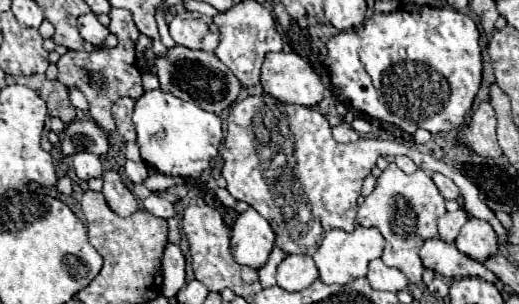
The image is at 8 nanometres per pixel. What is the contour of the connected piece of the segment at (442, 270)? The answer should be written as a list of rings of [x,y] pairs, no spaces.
[[[427,239],[419,251],[421,261],[425,267],[433,269],[435,273],[443,275],[443,277],[453,277],[453,279],[461,279],[461,277],[481,277],[489,283],[497,283],[497,275],[491,273],[489,269],[485,269],[479,261],[473,261],[471,257],[463,255],[457,251],[457,247],[453,243],[445,243],[441,239]]]

